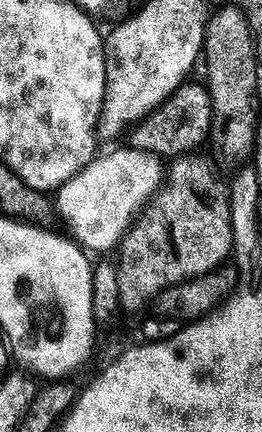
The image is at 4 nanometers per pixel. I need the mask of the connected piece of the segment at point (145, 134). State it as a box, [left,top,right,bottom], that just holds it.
[131,81,213,157]

